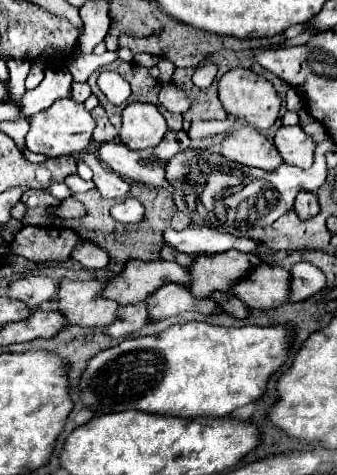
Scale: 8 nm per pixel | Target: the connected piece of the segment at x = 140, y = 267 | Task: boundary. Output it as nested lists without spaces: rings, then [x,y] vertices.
[[[156,260],[156,262],[128,262],[124,268],[124,274],[118,274],[108,282],[108,298],[120,302],[120,304],[136,304],[152,296],[160,286],[176,282],[182,286],[192,284],[190,270],[176,264],[176,262],[166,262],[166,260]]]

